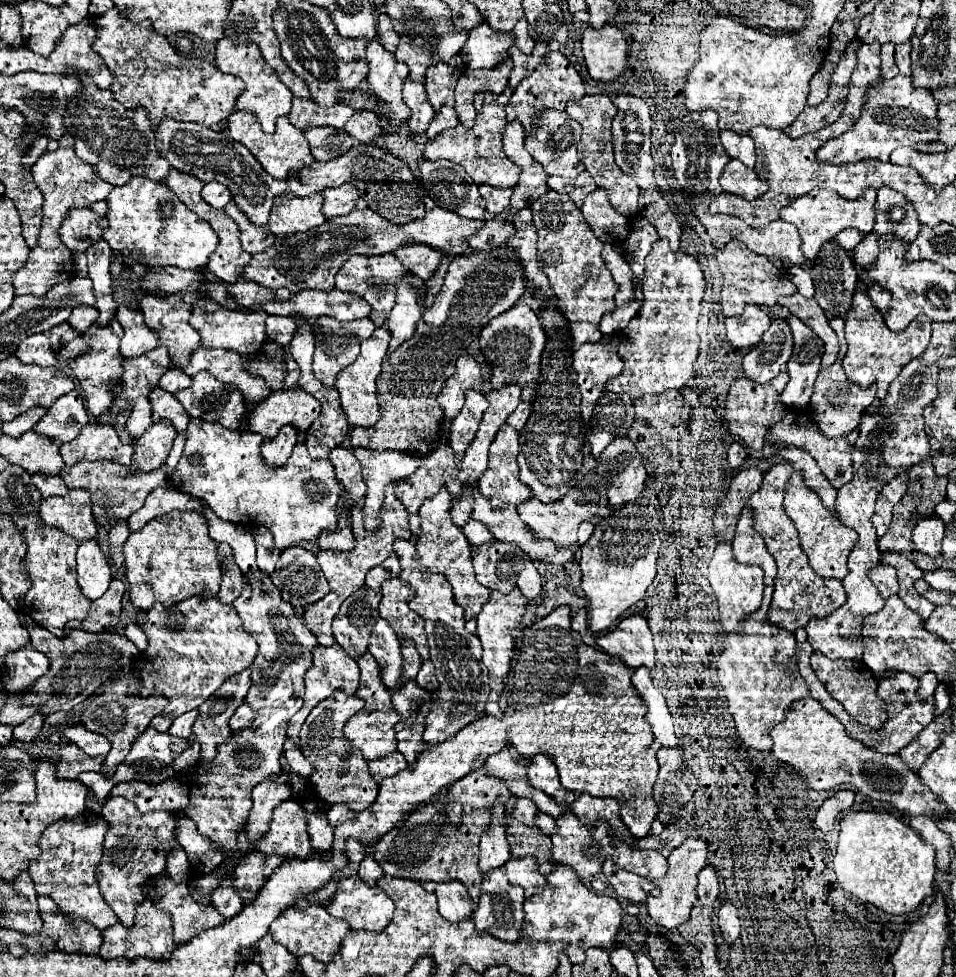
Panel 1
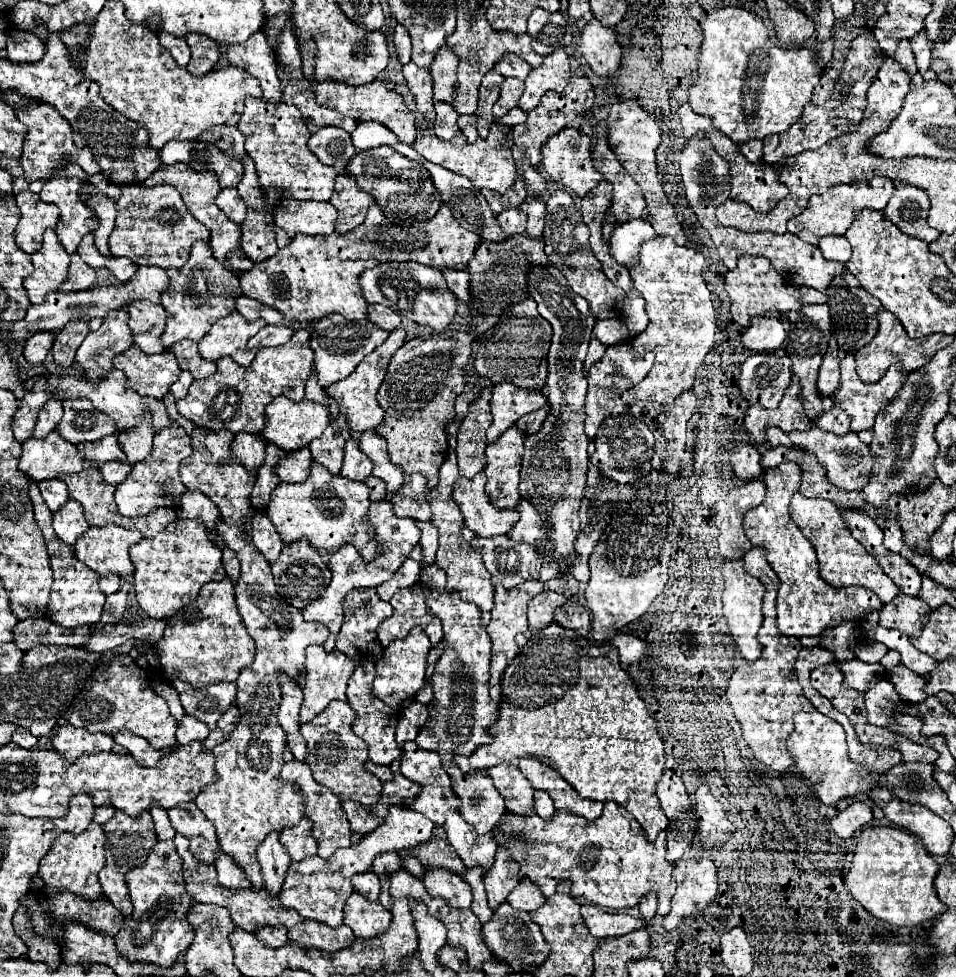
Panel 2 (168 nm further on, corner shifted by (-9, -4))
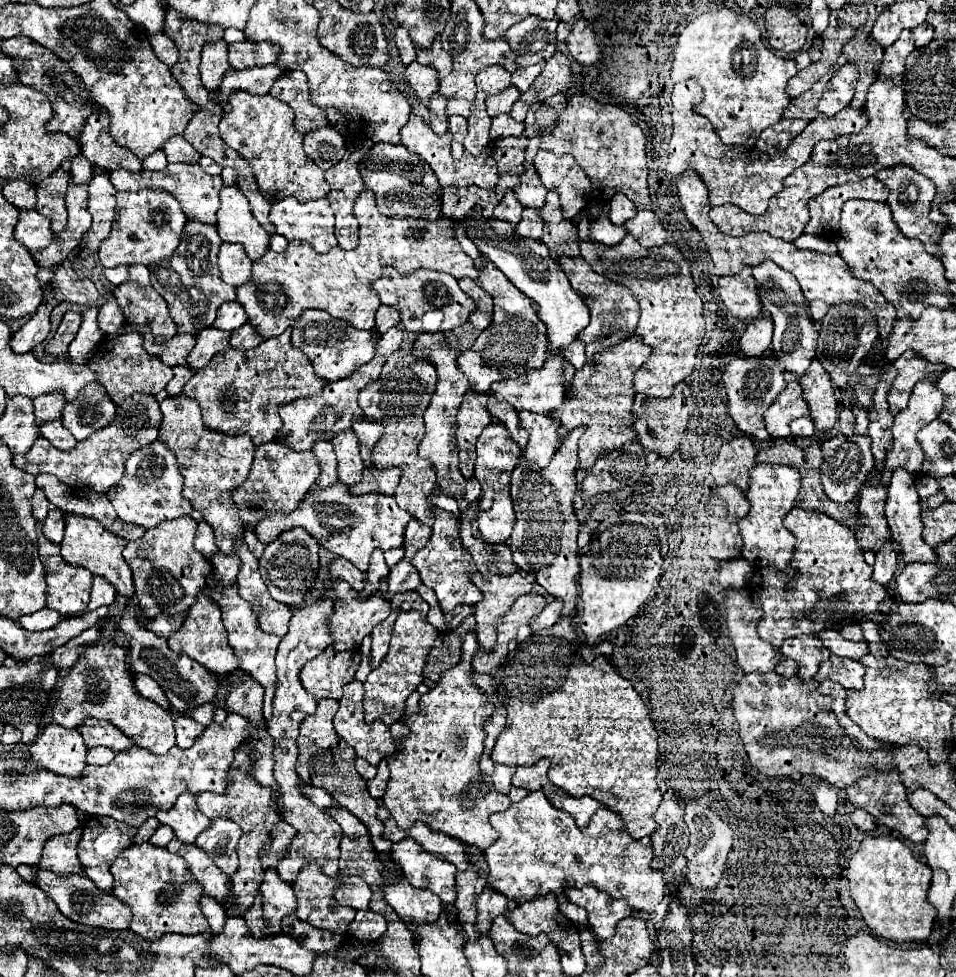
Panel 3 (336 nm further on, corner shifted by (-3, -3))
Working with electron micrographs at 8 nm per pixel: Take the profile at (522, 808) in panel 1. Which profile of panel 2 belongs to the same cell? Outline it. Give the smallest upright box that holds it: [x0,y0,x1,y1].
[488,764,534,812]

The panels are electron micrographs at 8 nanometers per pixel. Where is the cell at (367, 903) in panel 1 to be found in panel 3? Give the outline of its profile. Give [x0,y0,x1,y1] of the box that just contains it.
[348,909,386,943]

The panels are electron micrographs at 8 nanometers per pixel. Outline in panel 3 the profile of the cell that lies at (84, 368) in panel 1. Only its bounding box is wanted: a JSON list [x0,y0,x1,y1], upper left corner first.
[98,295,124,337]

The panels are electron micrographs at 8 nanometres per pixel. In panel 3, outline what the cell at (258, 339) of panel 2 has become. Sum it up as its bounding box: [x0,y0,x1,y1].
[230,323,264,349]

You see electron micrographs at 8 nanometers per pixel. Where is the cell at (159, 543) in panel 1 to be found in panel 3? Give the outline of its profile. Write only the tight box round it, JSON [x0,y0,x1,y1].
[124,515,212,619]

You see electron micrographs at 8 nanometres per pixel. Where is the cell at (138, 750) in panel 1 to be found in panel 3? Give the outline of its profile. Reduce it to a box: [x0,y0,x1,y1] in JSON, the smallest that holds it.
[78,717,134,753]

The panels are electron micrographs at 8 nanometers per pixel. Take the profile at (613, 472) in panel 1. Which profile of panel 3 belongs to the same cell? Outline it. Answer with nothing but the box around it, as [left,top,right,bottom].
[478,489,514,543]

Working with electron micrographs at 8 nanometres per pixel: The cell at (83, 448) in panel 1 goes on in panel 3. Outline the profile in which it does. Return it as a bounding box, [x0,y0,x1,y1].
[40,419,76,449]

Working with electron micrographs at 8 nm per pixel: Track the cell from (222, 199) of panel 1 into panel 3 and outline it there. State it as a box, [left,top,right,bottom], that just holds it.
[216,185,270,261]

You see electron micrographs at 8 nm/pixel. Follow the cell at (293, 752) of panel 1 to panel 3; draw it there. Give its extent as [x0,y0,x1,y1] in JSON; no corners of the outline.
[206,571,280,687]

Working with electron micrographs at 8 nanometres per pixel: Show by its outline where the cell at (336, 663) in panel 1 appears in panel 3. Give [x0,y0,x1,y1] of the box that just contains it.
[300,647,360,701]

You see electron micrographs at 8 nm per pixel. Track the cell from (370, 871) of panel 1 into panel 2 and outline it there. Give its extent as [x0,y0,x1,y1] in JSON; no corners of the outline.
[352,870,380,900]

